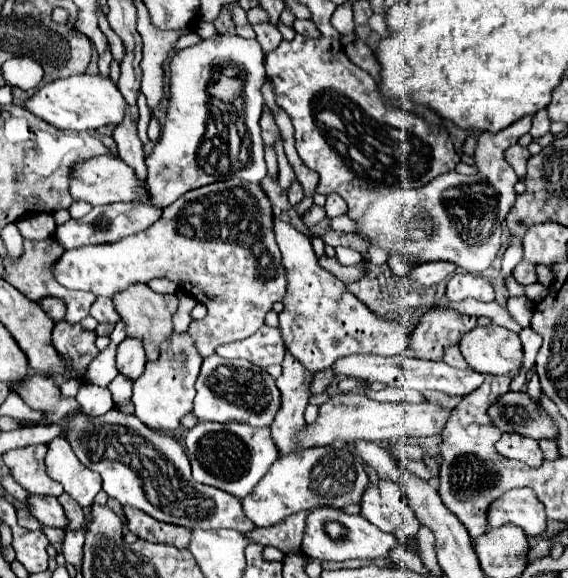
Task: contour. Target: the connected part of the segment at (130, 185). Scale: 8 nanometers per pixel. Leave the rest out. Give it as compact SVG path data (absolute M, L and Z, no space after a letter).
M100 155L100 157L90 157L78 165L74 165L70 173L70 191L74 199L88 201L90 205L104 205L104 203L116 203L116 201L148 201L146 185L136 181L134 171L122 163L122 159L114 155Z

